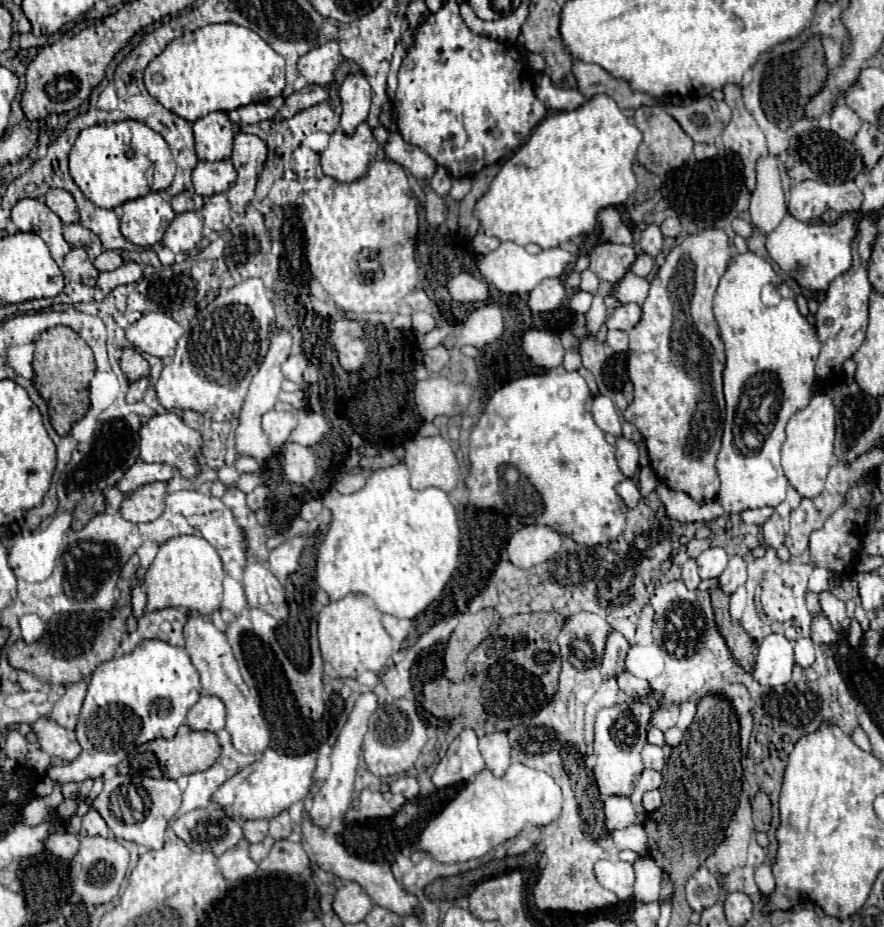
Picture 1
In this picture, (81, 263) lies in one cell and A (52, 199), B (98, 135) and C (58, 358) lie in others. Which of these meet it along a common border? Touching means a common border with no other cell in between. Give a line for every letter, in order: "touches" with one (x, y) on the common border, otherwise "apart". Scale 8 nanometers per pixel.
A: apart
B: apart
C: apart

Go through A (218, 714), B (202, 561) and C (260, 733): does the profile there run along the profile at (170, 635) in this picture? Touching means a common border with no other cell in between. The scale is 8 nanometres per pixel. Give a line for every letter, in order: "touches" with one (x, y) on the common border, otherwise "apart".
A: apart
B: touches (169, 606)
C: touches (183, 626)

